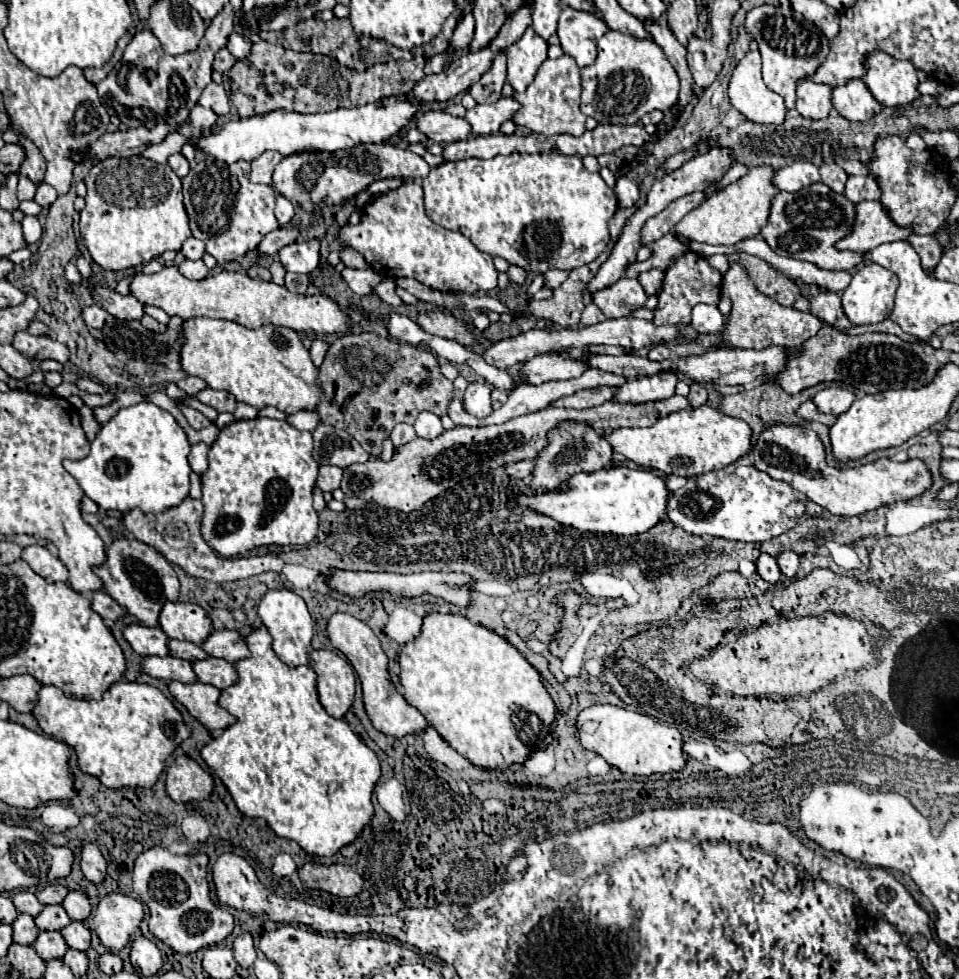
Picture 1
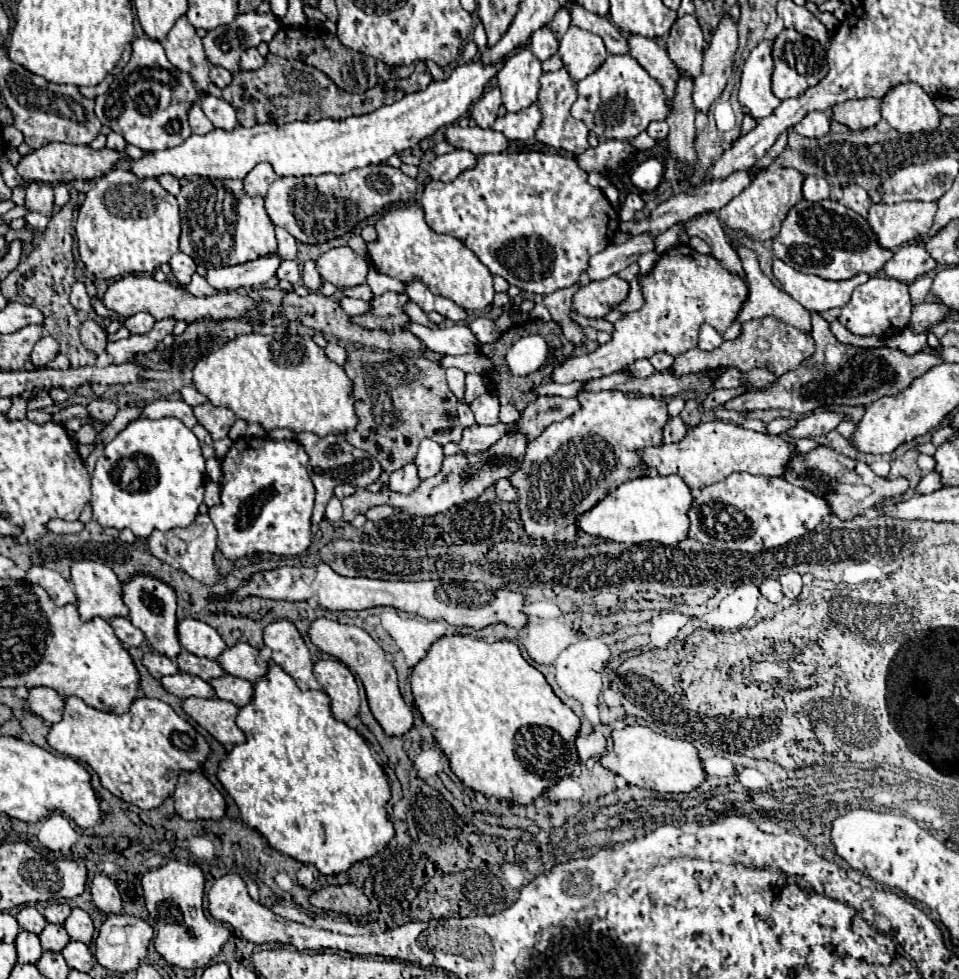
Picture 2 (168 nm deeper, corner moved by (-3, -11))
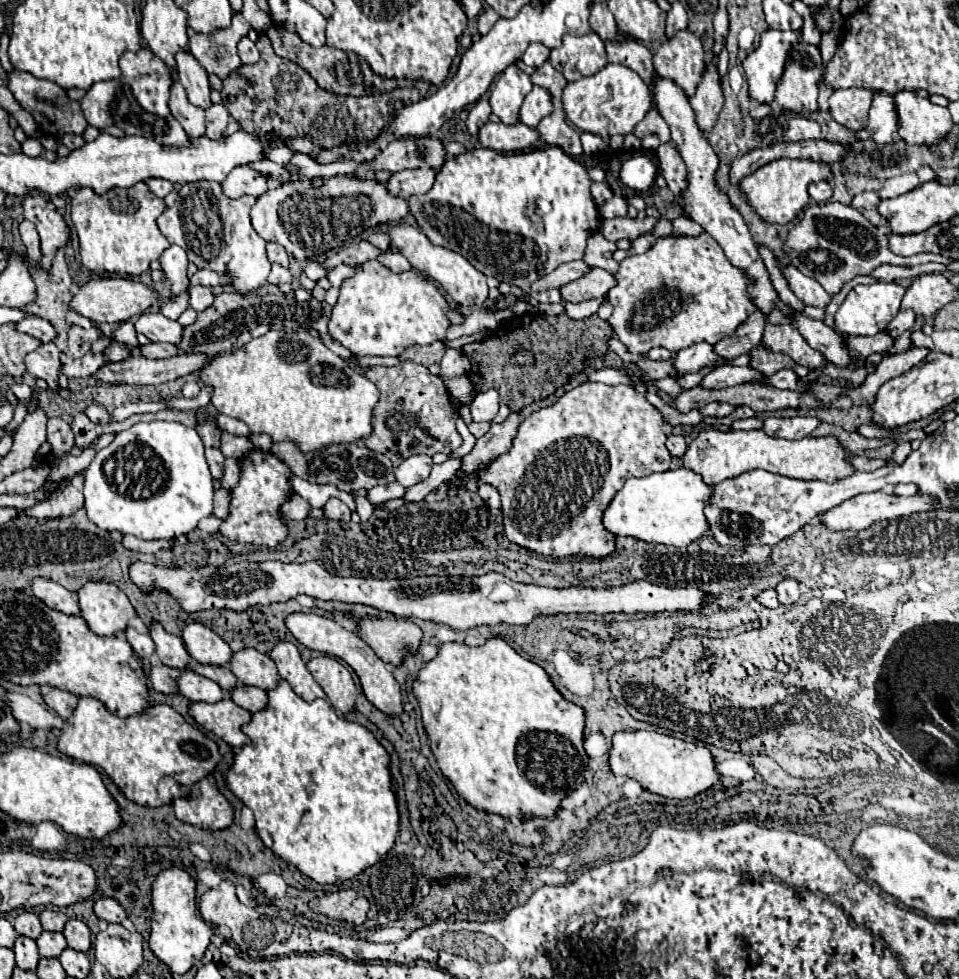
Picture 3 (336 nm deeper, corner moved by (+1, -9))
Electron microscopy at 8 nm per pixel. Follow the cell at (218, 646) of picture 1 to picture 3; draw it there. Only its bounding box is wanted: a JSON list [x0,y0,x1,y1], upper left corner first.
[230,649,280,689]

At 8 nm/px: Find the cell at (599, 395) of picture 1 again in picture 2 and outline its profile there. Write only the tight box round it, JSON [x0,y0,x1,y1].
[508,397,580,439]

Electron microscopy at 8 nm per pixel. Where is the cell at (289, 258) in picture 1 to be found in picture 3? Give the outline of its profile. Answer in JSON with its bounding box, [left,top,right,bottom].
[268,265,292,285]

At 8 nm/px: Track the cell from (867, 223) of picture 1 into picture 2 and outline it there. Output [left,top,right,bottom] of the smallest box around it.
[870,201,938,249]

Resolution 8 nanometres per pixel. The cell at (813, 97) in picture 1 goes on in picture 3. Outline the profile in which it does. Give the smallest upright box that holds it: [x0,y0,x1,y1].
[786,115,820,141]

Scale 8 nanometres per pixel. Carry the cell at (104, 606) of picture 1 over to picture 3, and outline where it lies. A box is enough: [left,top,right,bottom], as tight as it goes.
[124,627,154,657]

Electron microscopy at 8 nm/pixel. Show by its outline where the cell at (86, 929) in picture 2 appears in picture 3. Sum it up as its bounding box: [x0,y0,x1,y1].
[64,919,90,953]

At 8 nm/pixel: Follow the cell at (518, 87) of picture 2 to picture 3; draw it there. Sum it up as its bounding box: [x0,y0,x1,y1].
[490,63,532,125]

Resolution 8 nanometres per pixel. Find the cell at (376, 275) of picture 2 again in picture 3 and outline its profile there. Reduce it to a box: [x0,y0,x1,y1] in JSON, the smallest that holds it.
[328,265,356,287]

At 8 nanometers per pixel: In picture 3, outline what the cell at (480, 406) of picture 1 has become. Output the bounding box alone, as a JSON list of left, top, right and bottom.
[470,389,500,423]

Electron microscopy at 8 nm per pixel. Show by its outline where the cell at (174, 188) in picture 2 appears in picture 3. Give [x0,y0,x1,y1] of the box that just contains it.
[144,179,174,197]

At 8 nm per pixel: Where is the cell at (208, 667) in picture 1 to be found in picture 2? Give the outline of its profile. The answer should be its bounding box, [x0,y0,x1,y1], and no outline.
[210,673,254,707]

